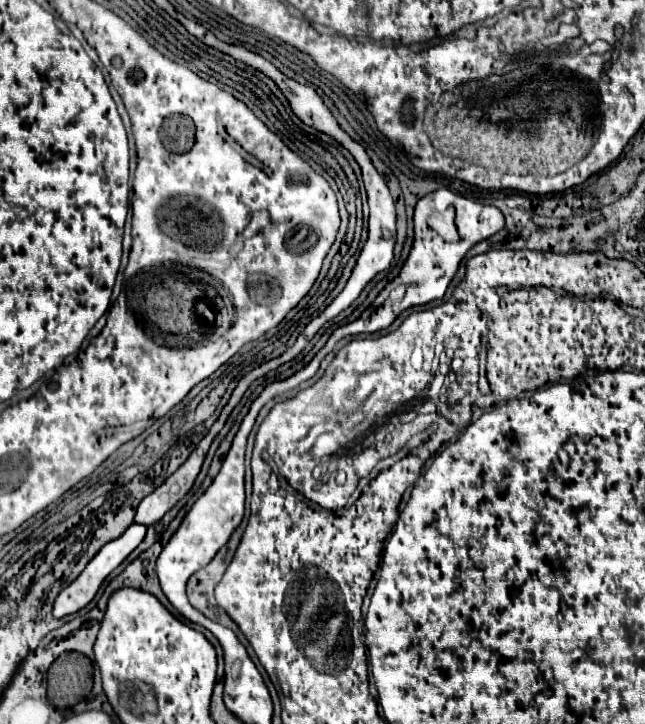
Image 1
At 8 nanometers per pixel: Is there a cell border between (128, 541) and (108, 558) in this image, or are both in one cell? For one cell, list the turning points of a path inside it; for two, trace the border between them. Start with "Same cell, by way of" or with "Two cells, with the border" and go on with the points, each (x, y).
Same cell, by way of (116, 548)

